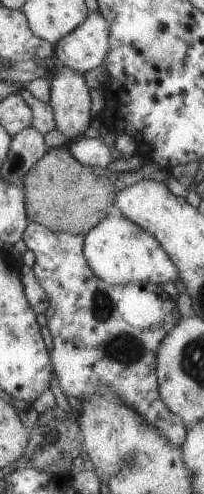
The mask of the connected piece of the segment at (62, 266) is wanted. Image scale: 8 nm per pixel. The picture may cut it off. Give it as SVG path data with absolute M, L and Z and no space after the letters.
M29 222L23 240L26 242L27 249L36 257L32 268L36 280L45 289L49 299L49 308L44 315L47 329L53 336L51 359L52 364L55 365L53 371L59 379L62 393L66 397L69 395L76 397L81 402L97 392L111 390L155 426L168 442L181 446L185 441L188 427L161 399L158 392L158 377L155 373L157 348L182 317L176 300L162 286L151 282L110 286L95 277L83 253L82 235L74 236L67 232L53 231L40 223Z

